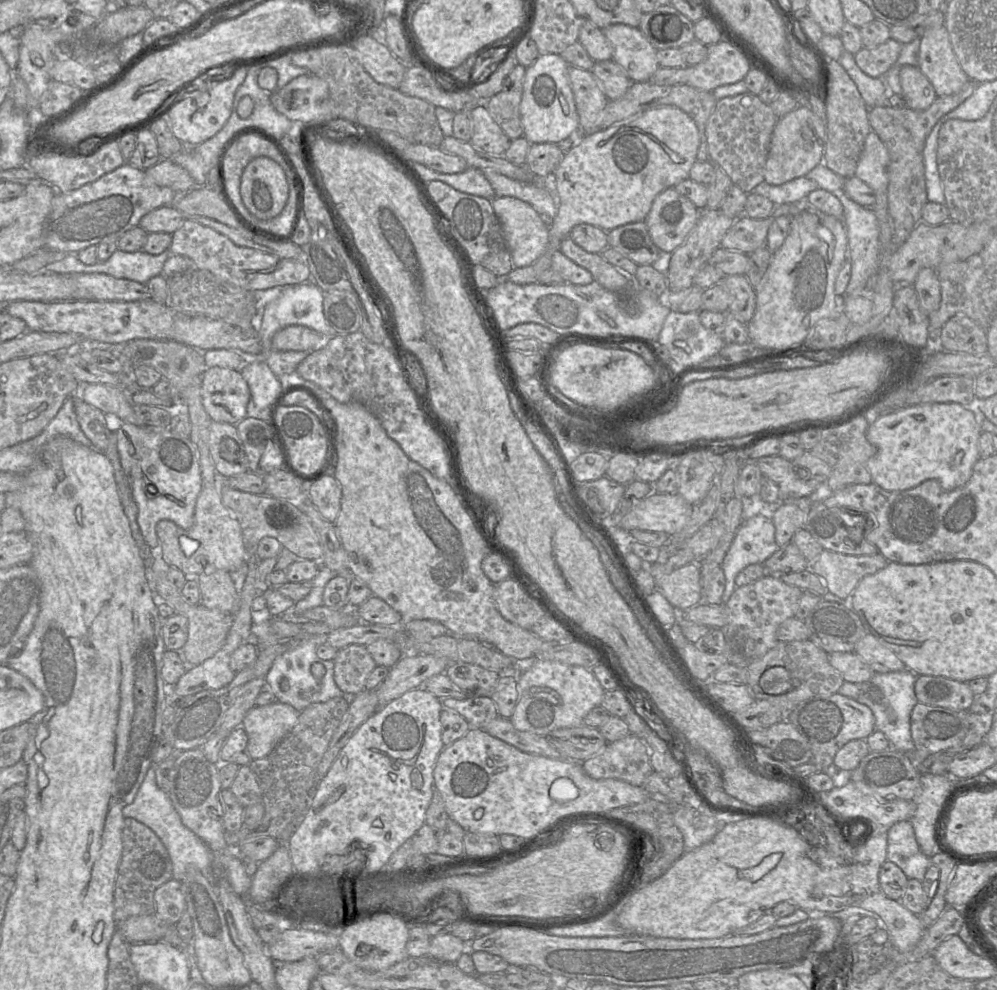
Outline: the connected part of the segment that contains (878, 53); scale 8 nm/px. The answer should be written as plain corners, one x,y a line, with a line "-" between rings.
892,38
876,47
863,47
854,55
860,69
871,77
883,77
897,61
902,43

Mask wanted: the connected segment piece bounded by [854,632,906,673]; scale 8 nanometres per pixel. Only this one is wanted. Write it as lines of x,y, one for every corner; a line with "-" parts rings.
866,632
856,643
854,652
870,666
875,673
905,670
905,664
895,653
884,646
874,635

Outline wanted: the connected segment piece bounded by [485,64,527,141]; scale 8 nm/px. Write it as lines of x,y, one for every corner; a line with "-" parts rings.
516,64
504,80
502,90
485,102
489,114
511,141
523,137
519,106
526,68

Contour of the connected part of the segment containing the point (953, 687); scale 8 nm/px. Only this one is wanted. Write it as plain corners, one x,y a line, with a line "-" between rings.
916,676
914,691
920,703
956,711
967,710
975,697
967,682
943,676

